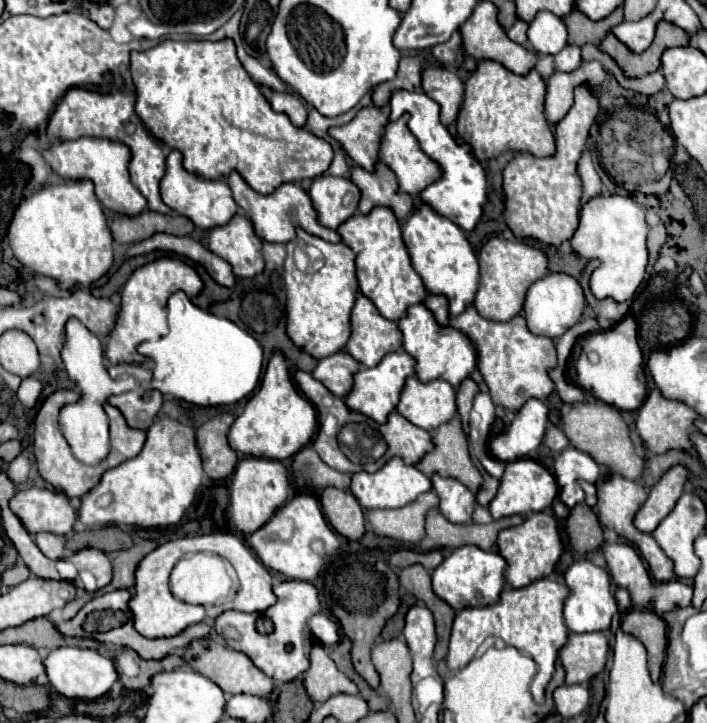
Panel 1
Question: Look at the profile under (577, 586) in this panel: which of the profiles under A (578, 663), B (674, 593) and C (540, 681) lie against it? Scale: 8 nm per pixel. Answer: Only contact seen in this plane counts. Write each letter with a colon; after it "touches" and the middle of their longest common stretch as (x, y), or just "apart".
A: touches (589, 631)
B: touches (609, 575)
C: touches (563, 605)

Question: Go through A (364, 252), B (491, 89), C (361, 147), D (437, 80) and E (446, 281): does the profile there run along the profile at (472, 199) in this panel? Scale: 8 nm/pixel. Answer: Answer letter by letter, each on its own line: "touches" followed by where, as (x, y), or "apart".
A: apart
B: touches (470, 148)
C: touches (389, 112)
D: touches (439, 108)
E: touches (444, 217)

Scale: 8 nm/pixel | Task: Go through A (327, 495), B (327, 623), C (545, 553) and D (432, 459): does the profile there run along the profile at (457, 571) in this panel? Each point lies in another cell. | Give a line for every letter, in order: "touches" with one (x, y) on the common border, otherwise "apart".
A: apart
B: apart
C: touches (504, 561)
D: apart

